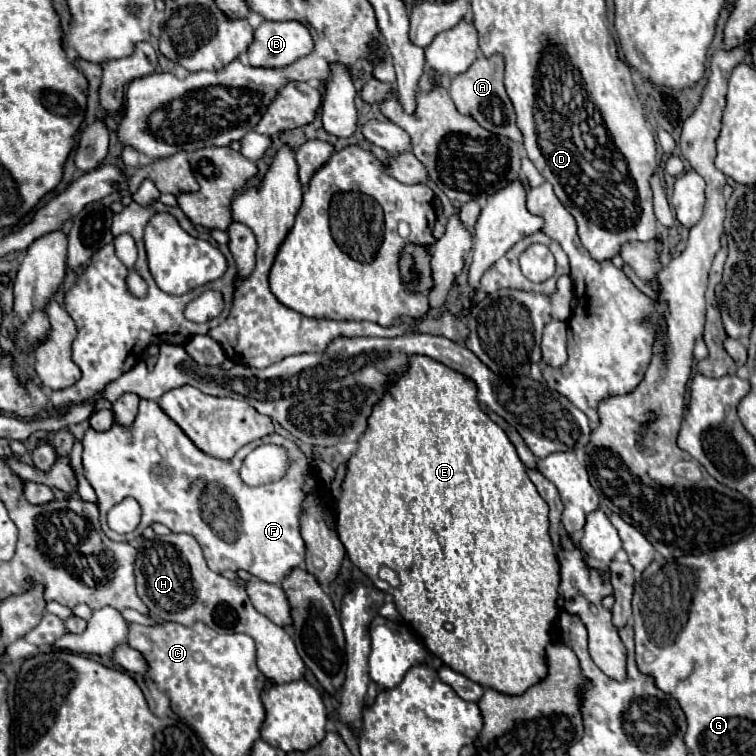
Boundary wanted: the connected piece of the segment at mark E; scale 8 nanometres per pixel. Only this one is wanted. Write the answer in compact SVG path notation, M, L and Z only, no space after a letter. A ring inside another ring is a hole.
M424 355L410 357L410 369L404 375L400 375L392 385L388 385L388 393L374 407L368 419L368 429L360 437L356 453L348 461L348 473L342 483L342 497L338 501L336 531L350 561L362 573L366 573L380 591L386 591L394 597L394 603L402 619L406 619L412 625L412 629L422 637L422 643L438 659L442 659L444 665L462 673L470 681L480 683L482 687L494 689L504 695L522 695L526 689L540 683L548 673L546 645L550 641L550 629L554 625L554 619L558 617L556 599L558 599L558 585L560 585L560 563L556 561L548 527L550 525L548 525L546 501L538 495L534 483L528 479L526 467L522 465L514 445L510 445L510 439L506 437L506 433L502 433L502 429L478 407L474 383L462 377L460 373L456 373L454 369L430 357L424 357ZM380 567L390 567L398 573L400 577L398 589L392 589L386 581L378 579ZM444 623L452 623L454 629L446 631Z

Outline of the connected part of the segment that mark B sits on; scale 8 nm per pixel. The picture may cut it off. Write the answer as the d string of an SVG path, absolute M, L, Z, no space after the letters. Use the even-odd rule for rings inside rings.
M264 21L254 31L254 43L248 47L252 67L280 69L306 57L314 49L310 31L298 21Z

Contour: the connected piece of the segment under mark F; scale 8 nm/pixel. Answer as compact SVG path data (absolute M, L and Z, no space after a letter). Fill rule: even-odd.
M142 399L138 415L130 427L114 423L108 431L88 429L82 443L84 477L100 499L102 531L114 541L120 541L120 535L108 529L106 513L122 499L134 497L142 507L142 521L136 531L126 535L128 539L142 535L150 523L158 521L172 533L192 535L200 543L212 571L222 573L228 569L244 569L266 583L280 583L292 569L304 569L306 547L300 537L300 515L306 499L304 481L308 477L316 477L316 489L322 489L326 525L334 527L332 501L324 495L324 485L314 473L310 457L306 457L294 441L278 433L244 445L232 459L216 459L200 451L156 401ZM264 443L286 447L292 465L278 483L260 487L244 485L240 479L240 465L250 449Z

